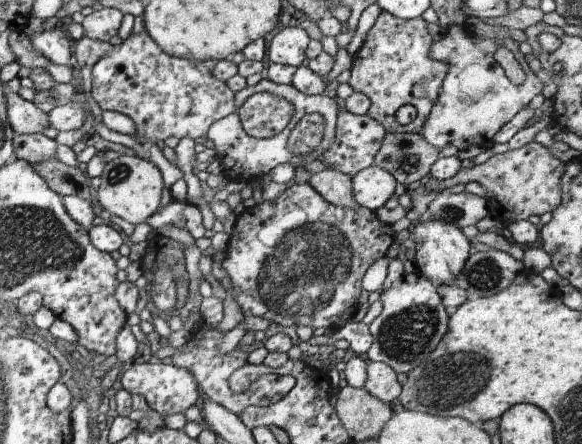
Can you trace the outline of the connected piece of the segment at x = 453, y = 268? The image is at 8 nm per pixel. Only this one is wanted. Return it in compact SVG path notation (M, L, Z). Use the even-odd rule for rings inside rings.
M441 219L415 222L411 226L411 237L416 243L417 271L435 286L452 285L473 251L473 243L467 240L462 229Z

